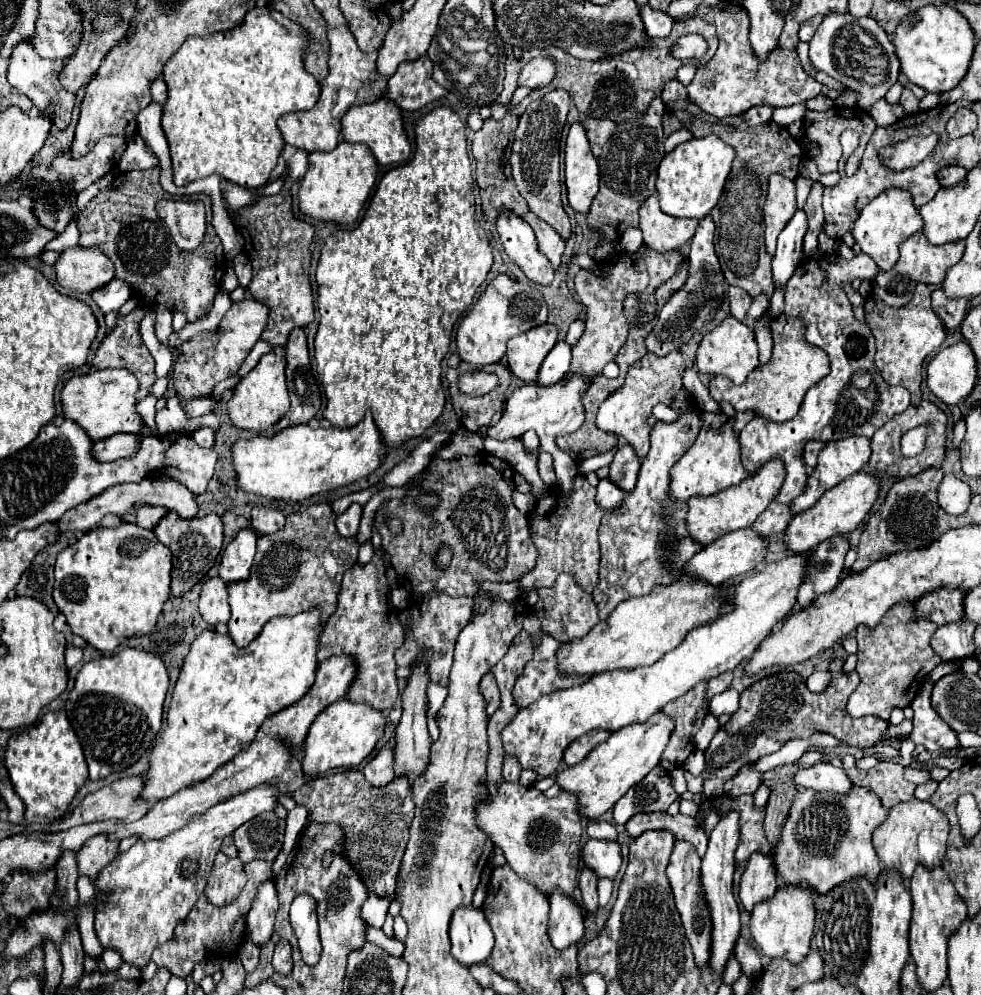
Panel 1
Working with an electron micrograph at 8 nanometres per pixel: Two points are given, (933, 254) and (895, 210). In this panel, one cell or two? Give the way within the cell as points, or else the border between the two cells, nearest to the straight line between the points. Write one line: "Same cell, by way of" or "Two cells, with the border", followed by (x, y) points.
Two cells, with the border (881, 272), (890, 271), (895, 266), (900, 257), (901, 243), (904, 243), (909, 237), (923, 230)

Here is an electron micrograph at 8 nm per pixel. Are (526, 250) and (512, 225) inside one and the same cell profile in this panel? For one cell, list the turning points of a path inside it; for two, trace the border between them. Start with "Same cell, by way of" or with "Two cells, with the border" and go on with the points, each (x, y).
Same cell, by way of (526, 242)

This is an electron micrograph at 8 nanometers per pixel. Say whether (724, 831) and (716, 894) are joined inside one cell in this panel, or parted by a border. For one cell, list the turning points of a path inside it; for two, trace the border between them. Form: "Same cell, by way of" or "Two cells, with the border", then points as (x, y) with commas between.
Same cell, by way of (714, 862)

